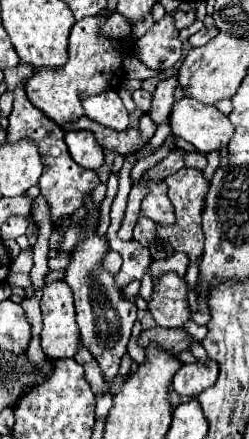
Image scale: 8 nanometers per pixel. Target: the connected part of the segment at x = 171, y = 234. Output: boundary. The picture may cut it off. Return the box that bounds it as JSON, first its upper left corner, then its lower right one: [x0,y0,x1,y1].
[157,169,209,263]

